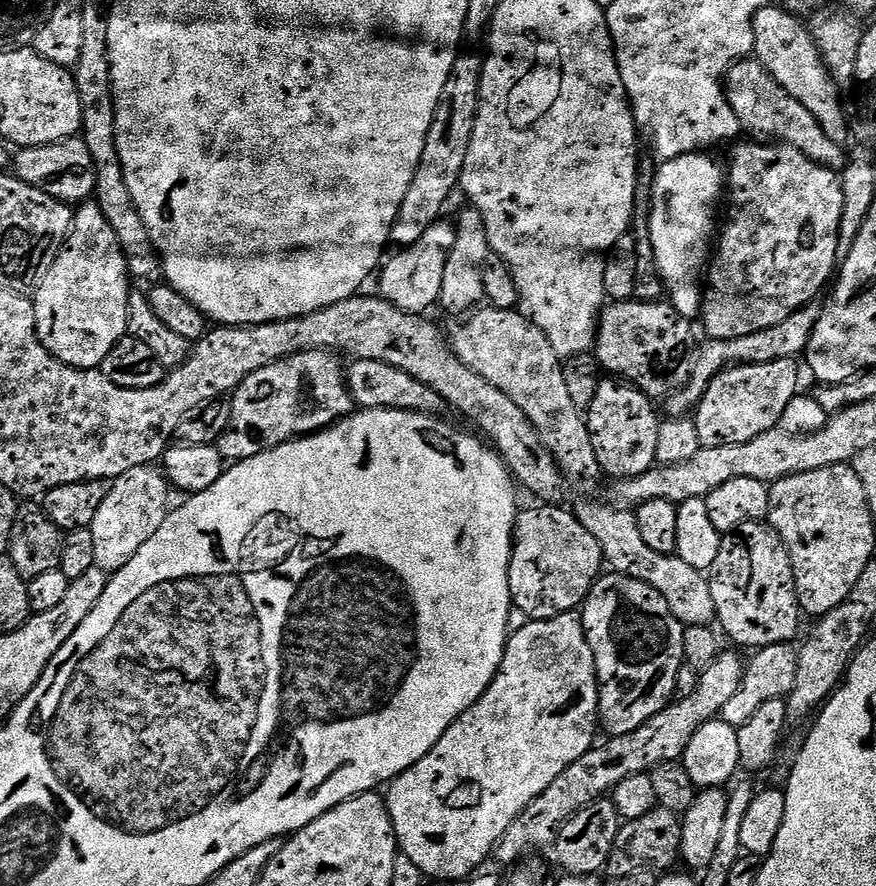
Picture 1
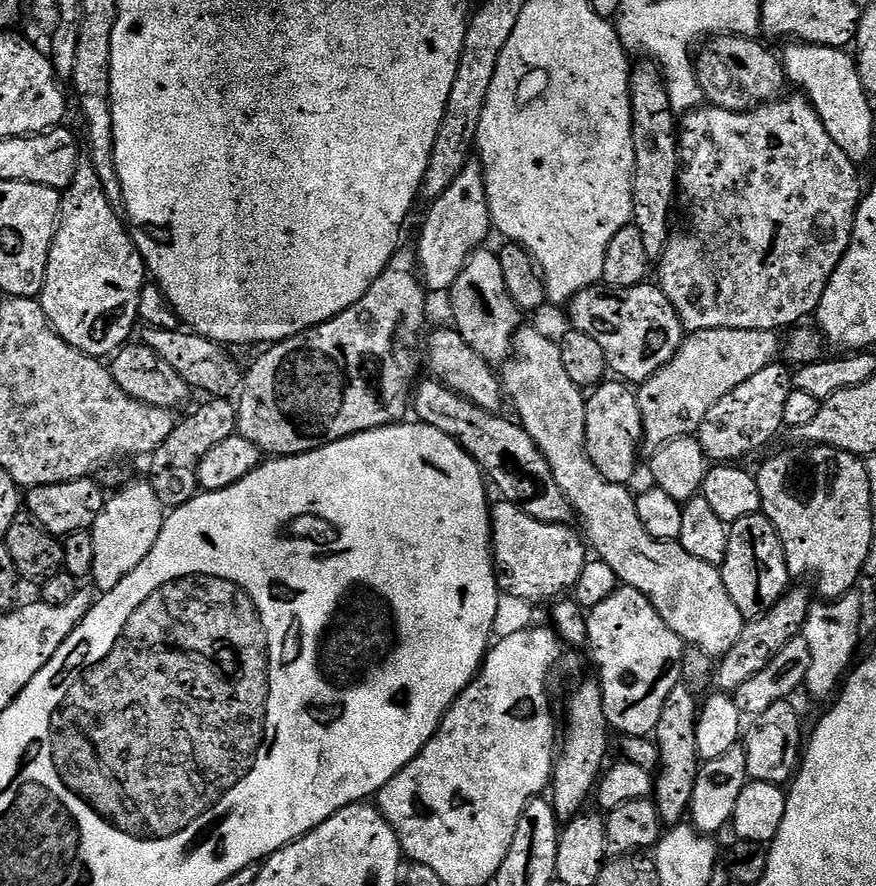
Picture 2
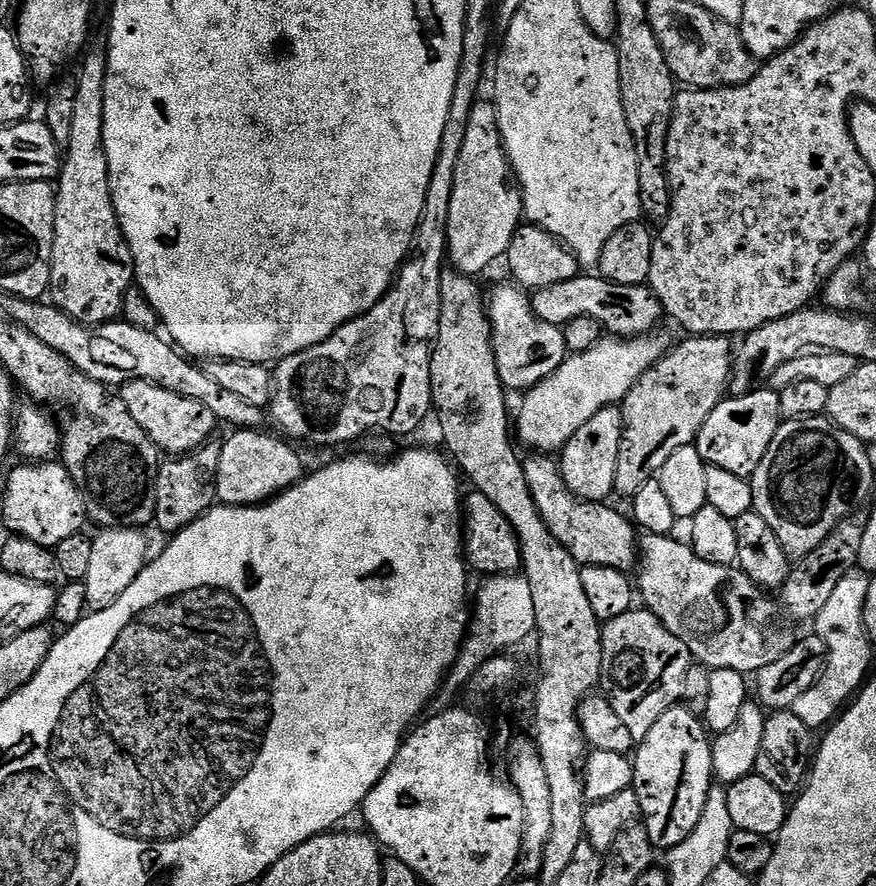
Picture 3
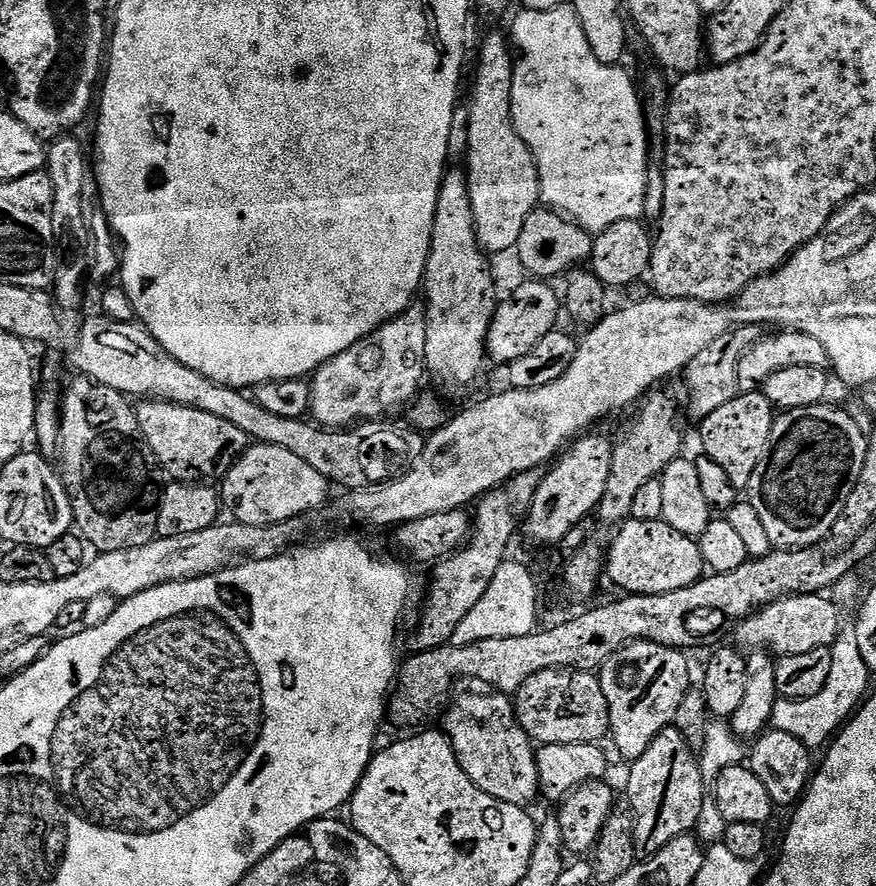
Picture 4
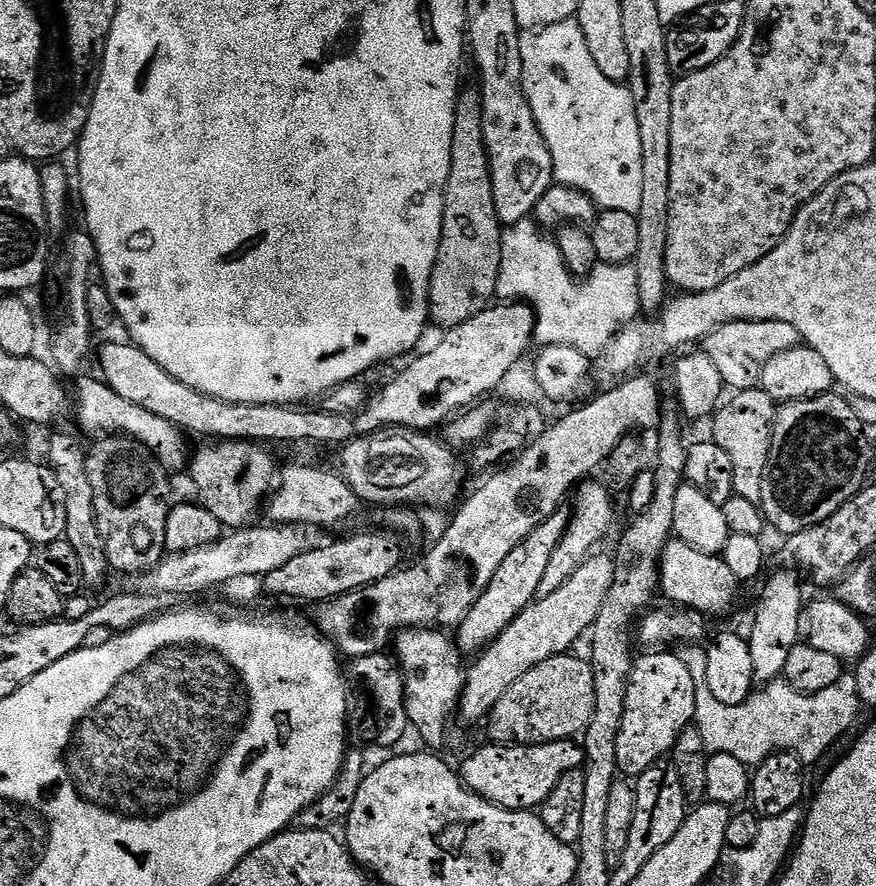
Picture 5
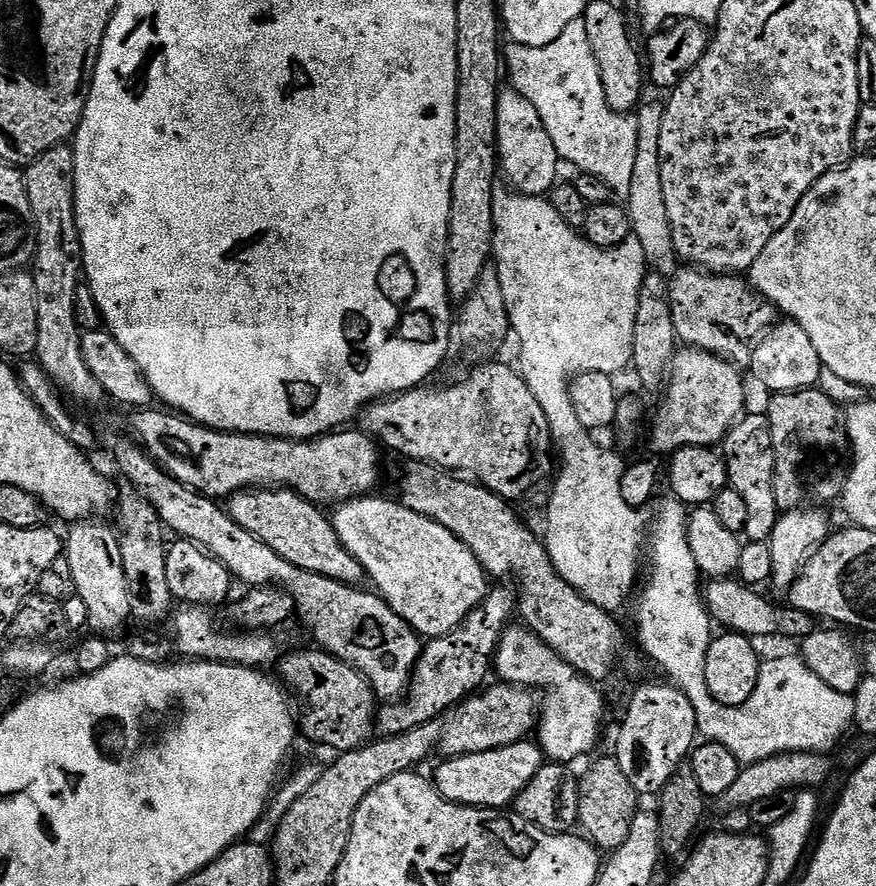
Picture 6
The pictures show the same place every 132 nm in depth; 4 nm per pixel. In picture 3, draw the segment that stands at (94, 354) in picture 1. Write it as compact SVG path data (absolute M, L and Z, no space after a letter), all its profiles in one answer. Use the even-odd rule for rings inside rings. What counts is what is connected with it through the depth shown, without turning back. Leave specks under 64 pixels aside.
M104 46L91 48L89 47L82 56L84 65L80 68L80 76L78 75L72 143L67 145L58 177L50 300L79 324L99 326L113 323L123 313L124 299L128 289L134 284L134 261L112 201L110 166L104 145L104 79L108 73L108 49Z

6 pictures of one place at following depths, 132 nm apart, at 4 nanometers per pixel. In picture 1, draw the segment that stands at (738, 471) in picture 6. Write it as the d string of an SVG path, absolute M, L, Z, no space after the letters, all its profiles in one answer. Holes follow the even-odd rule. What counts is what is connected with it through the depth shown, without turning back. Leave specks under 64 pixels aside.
M795 359L762 362L761 364L737 364L719 372L712 379L706 394L694 409L700 447L713 448L714 446L750 442L750 438L758 438L758 434L766 434L766 430L777 427L786 406L790 406L790 402L801 391L798 364Z

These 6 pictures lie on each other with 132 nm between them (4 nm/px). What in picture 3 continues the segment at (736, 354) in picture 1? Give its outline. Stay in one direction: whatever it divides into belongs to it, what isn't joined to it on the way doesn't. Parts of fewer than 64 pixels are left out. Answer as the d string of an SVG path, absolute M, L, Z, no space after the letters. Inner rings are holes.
M692 336L684 338L676 349L660 357L657 364L642 374L642 378L624 395L622 411L624 414L624 433L622 446L618 450L618 470L615 474L615 495L631 498L646 486L646 482L657 479L666 462L682 446L695 445L696 435L702 430L706 418L725 399L728 381L734 363L734 344L726 336Z

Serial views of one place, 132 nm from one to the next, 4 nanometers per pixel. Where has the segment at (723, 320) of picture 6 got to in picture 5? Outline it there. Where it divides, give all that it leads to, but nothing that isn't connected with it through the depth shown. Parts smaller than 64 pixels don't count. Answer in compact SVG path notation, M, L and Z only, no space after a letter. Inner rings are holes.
M739 320L718 326L702 342L702 351L718 366L718 374L722 378L725 389L733 393L745 392L757 387L762 378L762 370L766 370L766 362L778 354L786 354L786 350L801 347L802 341L798 330L787 322L777 320Z

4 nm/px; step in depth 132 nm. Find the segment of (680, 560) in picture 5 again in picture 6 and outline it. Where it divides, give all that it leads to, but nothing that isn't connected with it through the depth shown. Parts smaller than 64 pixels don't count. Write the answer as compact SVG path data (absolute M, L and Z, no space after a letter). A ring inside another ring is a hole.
M712 578L703 585L702 595L704 607L709 617L721 624L721 629L739 632L741 636L789 636L795 642L803 641L804 637L814 631L814 618L802 610L791 606L779 608L771 604L764 596L759 596L755 587L741 584L736 578Z

